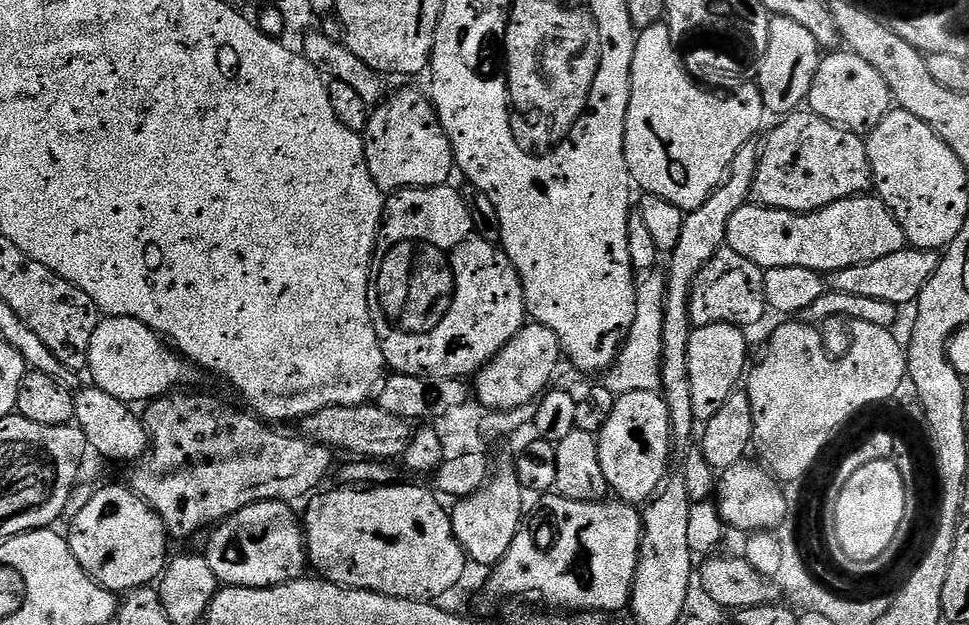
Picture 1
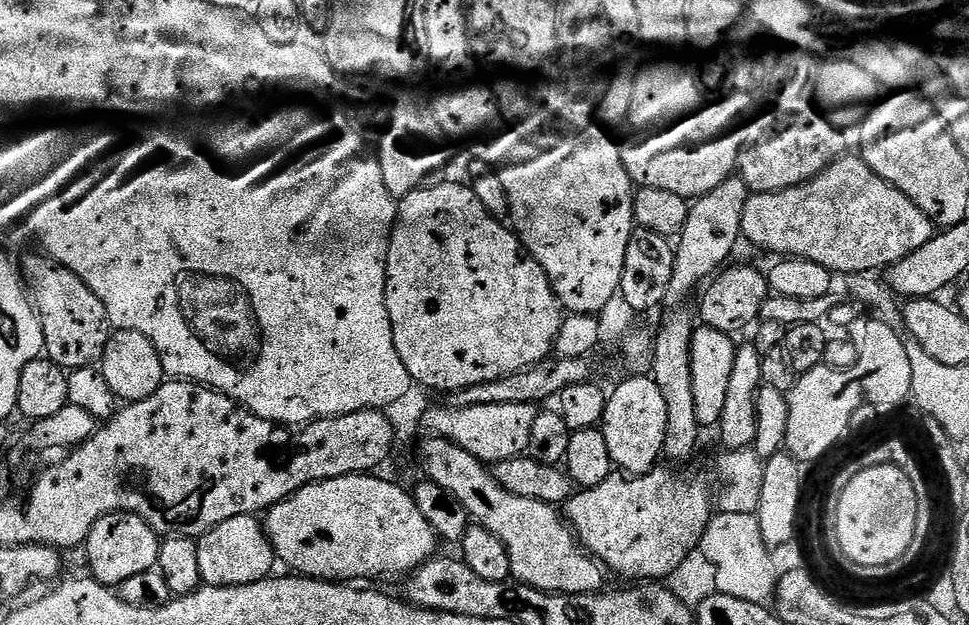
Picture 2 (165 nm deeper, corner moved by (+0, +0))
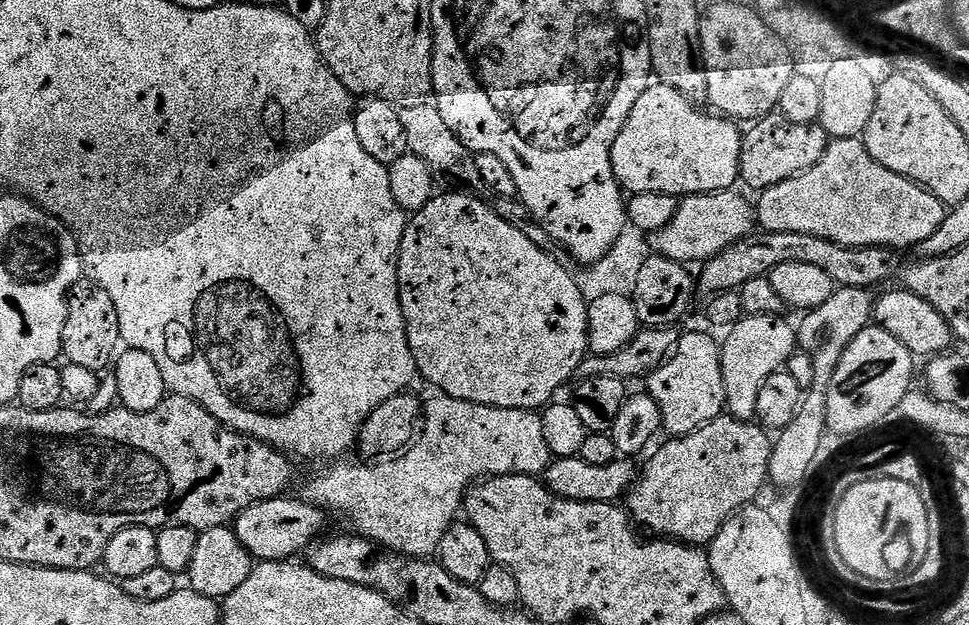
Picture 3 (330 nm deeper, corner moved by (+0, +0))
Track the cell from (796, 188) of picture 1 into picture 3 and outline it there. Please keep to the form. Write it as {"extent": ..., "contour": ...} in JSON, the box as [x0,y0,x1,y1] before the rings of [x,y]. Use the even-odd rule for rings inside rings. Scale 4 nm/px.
{"extent":[740,114,830,190],"contour":[[[779,114],[764,116],[749,128],[752,129],[745,131],[740,141],[740,180],[755,190],[778,186],[778,182],[808,172],[820,161],[830,143],[828,131],[819,122],[799,124]]]}

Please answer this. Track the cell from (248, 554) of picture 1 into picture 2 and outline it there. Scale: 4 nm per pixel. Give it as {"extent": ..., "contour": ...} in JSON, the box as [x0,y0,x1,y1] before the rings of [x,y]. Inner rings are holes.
{"extent":[198,516,274,588],"contour":[[[256,516],[230,518],[214,526],[198,540],[198,570],[207,587],[225,588],[253,584],[273,575],[274,553],[268,541],[268,533]]]}

